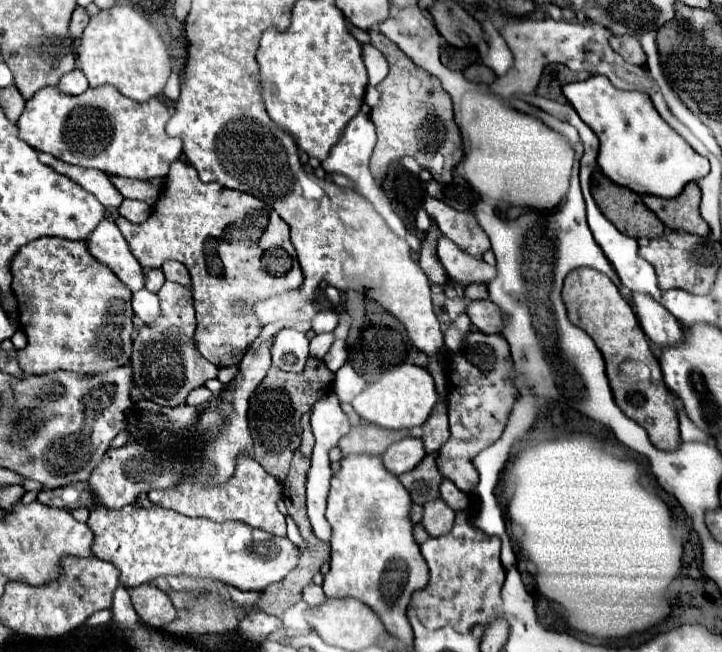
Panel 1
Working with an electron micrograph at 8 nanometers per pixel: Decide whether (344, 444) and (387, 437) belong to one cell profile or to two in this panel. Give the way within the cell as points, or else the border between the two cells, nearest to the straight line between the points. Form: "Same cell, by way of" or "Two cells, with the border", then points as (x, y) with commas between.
Same cell, by way of (365, 439)

